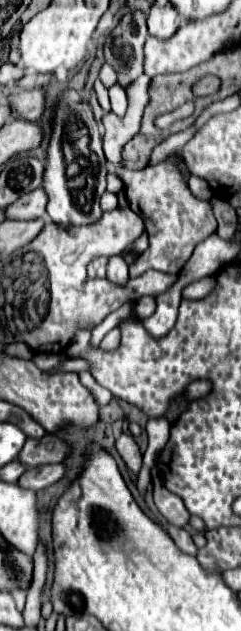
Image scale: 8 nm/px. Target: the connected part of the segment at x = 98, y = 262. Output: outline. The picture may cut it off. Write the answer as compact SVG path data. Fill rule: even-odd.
M96 257L87 265L87 275L91 279L99 278L99 275L105 273L105 263L107 263L107 257Z

